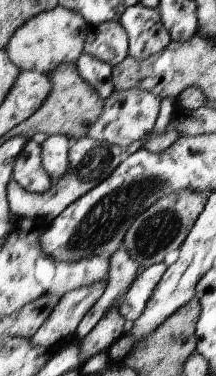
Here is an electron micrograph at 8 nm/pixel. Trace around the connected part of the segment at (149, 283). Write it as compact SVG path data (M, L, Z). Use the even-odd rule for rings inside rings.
M165 263L154 264L144 268L141 274L136 277L129 292L122 298L118 307L121 316L125 320L135 322L143 314L147 302L151 300L151 292L153 292L155 286L161 280L166 268Z

